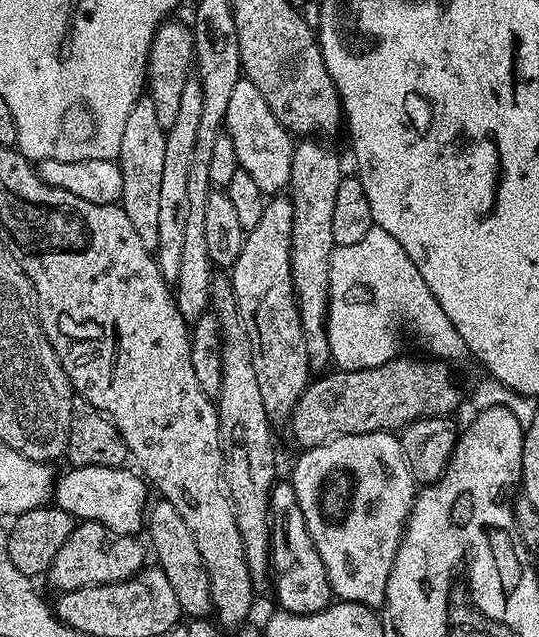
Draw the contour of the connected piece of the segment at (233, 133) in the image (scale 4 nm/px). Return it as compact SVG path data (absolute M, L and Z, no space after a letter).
M243 76L235 84L235 92L231 92L224 129L235 148L238 167L254 178L266 196L280 195L289 185L295 138L283 124L279 124L279 120L275 120L275 112L271 112L267 100L263 100L263 92L259 92L249 78Z

